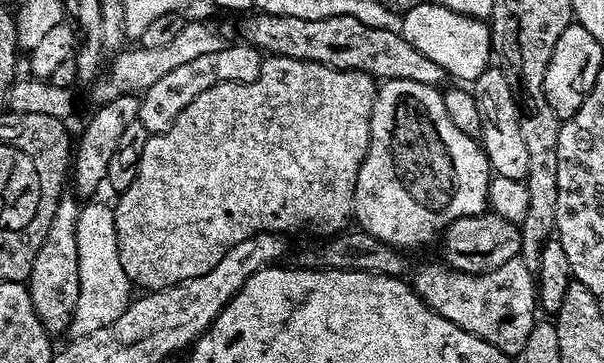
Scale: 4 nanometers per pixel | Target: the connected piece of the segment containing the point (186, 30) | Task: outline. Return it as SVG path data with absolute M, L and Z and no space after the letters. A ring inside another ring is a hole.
M186 21L182 31L161 48L122 49L112 59L114 62L113 67L109 70L109 75L106 78L101 76L96 79L95 85L92 87L92 89L94 88L93 94L97 97L98 103L110 102L115 100L115 96L124 94L140 95L149 90L151 84L155 84L155 80L163 80L163 76L167 76L167 72L179 68L179 64L187 64L187 60L195 60L207 52L219 52L225 49L226 45L225 34L215 23Z

